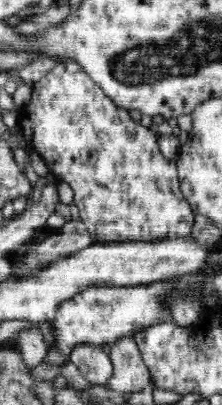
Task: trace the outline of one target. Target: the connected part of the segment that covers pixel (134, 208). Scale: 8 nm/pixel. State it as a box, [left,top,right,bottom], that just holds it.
[18,63,194,243]

